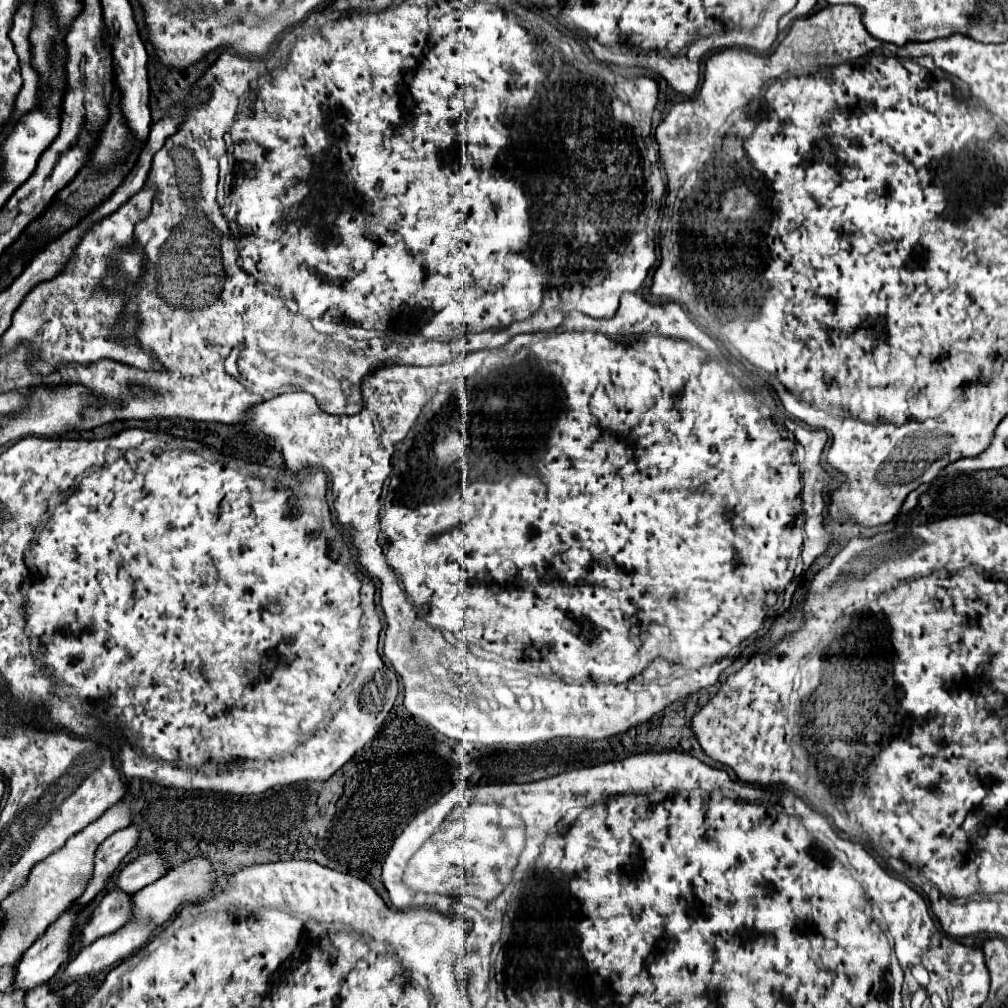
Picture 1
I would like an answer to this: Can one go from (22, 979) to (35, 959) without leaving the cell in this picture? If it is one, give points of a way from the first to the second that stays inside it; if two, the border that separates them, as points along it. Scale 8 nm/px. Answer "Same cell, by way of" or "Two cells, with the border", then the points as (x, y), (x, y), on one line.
Same cell, by way of (28, 969)

